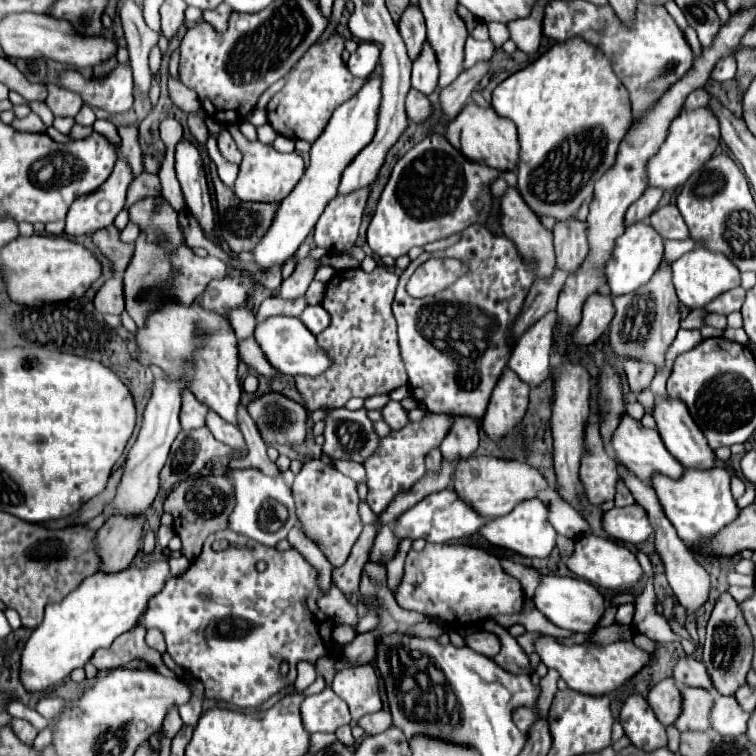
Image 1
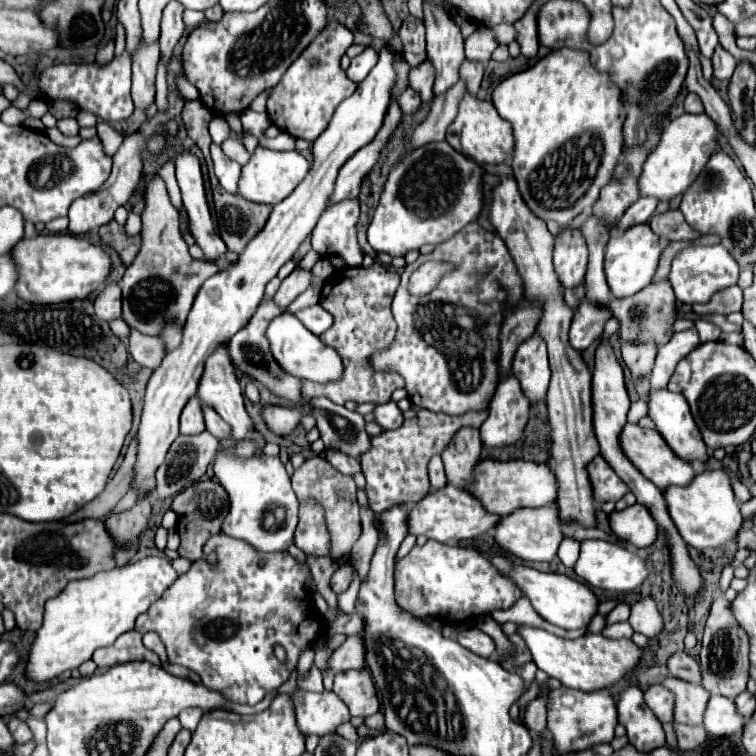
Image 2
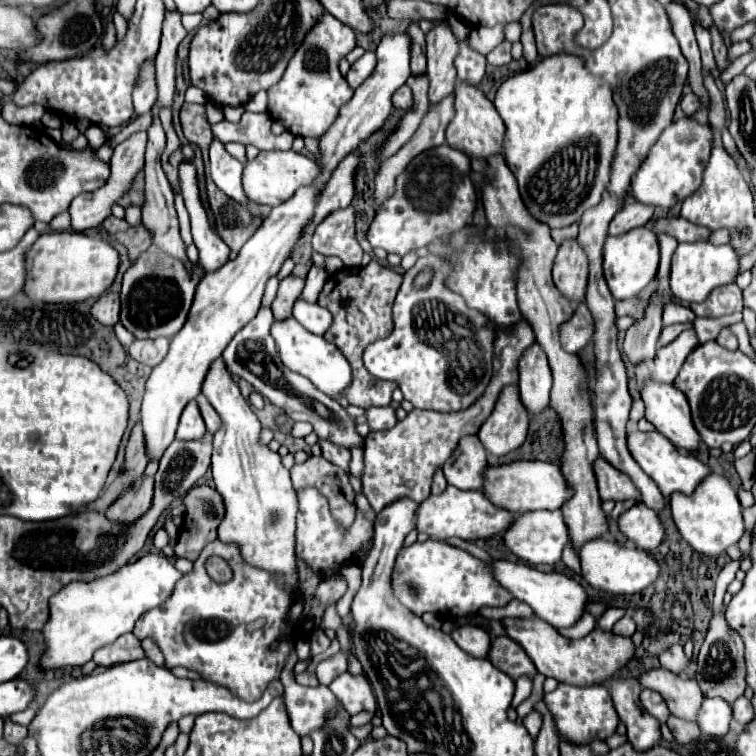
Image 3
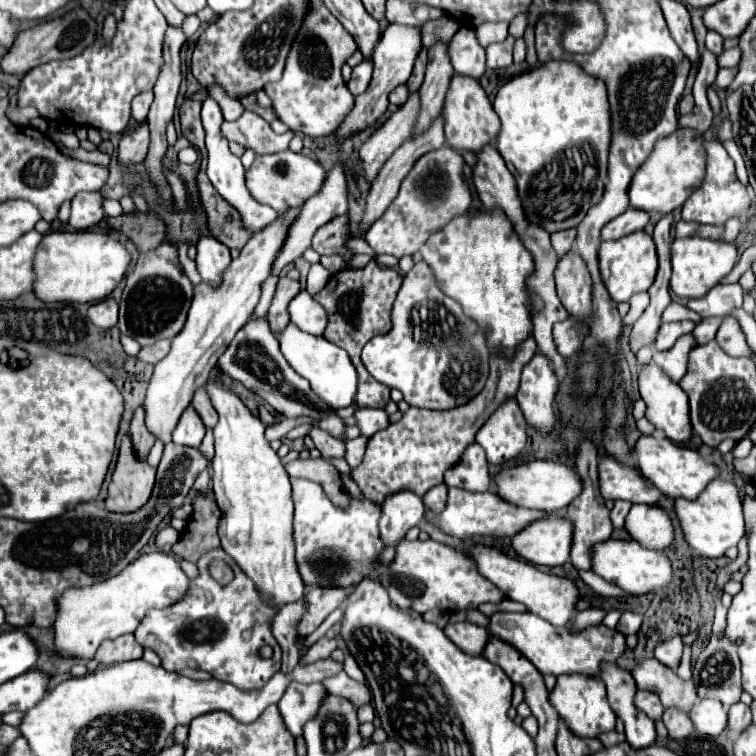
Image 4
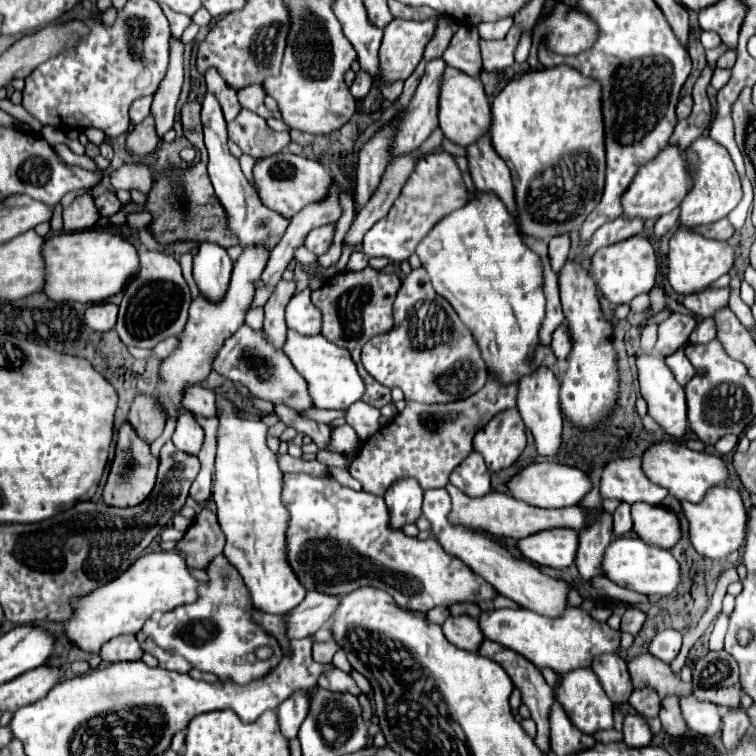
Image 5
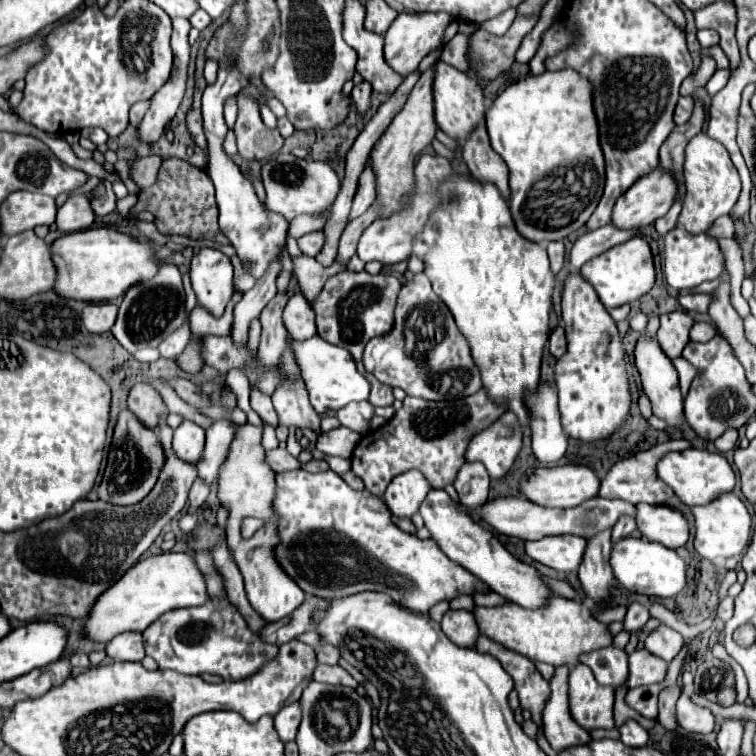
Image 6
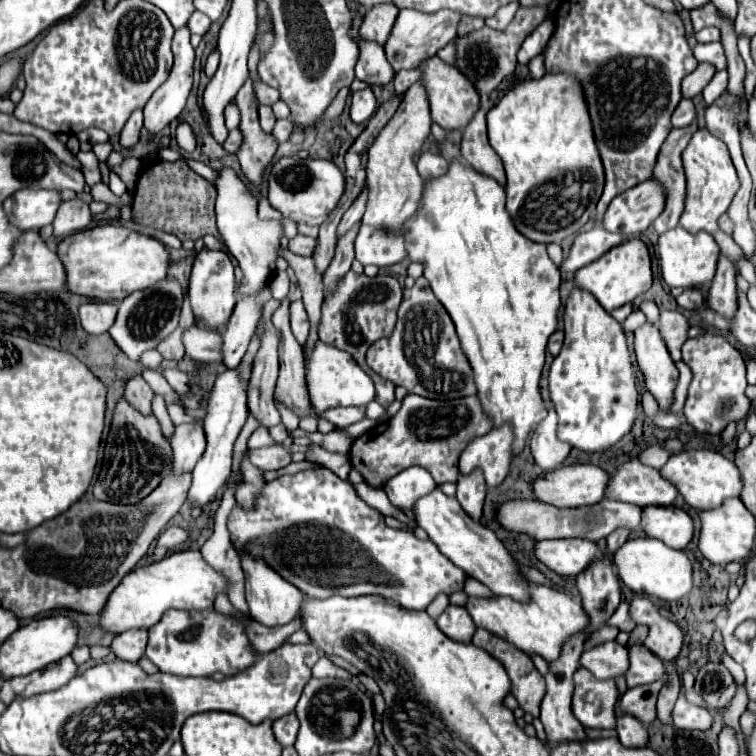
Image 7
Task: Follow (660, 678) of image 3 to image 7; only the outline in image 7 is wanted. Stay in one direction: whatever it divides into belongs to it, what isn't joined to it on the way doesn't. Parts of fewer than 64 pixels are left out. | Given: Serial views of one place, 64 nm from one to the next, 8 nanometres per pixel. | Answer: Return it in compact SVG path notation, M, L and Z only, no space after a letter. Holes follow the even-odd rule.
M630 646L630 668L626 672L626 684L628 688L640 686L640 684L652 684L664 676L664 662L648 652L648 648Z

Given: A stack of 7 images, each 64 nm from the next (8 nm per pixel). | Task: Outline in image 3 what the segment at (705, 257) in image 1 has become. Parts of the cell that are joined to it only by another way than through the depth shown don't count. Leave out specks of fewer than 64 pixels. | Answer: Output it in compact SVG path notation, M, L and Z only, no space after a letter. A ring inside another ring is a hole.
M692 242L692 244L678 244L672 256L672 270L670 270L670 290L674 298L682 302L704 302L708 294L724 284L736 280L740 272L738 256L732 246L714 246L710 242Z

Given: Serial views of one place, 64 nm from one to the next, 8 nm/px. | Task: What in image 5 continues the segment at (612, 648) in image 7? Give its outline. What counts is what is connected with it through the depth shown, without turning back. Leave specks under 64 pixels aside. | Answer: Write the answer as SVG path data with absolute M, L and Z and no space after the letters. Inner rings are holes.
M600 654L596 656L592 670L600 678L608 696L614 704L626 704L632 694L632 682L626 668L626 662L618 654Z

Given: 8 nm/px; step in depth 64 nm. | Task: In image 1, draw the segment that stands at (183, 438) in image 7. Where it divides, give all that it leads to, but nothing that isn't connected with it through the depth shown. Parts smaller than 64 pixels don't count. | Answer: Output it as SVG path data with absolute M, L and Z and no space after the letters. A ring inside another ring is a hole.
M190 390L182 392L182 410L180 410L180 424L184 430L192 430L192 428L200 428L206 424L206 414L210 412L210 408L202 402L196 400L196 396L192 396Z

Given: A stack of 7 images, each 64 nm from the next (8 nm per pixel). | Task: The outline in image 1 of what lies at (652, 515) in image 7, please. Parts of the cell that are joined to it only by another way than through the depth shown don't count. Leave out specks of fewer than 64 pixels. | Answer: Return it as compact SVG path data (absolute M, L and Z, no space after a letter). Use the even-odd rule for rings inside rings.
M638 504L612 508L604 512L602 528L610 538L620 540L620 542L630 542L630 544L644 542L652 534L648 514Z

